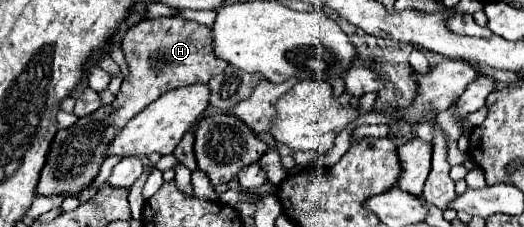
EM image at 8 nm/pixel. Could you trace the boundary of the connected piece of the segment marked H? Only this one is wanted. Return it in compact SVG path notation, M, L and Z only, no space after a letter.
M181 17L145 19L125 33L121 47L129 65L129 75L115 95L115 101L99 107L91 115L79 117L71 127L55 133L39 177L37 195L79 197L99 175L99 169L107 159L111 139L119 135L119 129L123 129L127 121L141 113L149 103L157 101L163 93L195 83L207 83L227 67L227 63L213 53L209 27Z

